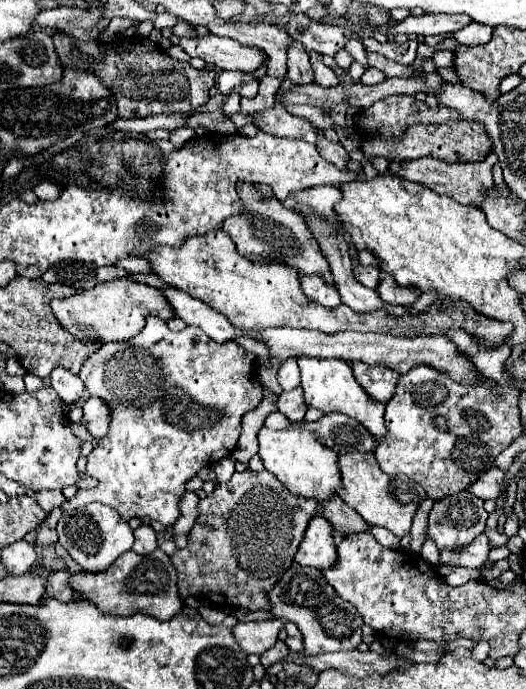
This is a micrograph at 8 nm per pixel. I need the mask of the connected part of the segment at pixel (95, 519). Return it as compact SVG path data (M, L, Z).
M92 502L78 510L66 510L58 520L56 530L60 536L58 542L88 572L104 572L120 554L128 552L134 542L130 524L112 506L100 502Z

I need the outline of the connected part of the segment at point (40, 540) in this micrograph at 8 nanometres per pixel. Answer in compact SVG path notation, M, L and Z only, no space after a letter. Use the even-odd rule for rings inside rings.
M42 522L42 524L40 524L40 530L38 530L36 544L38 544L38 546L46 546L46 544L54 544L54 540L56 540L56 532Z

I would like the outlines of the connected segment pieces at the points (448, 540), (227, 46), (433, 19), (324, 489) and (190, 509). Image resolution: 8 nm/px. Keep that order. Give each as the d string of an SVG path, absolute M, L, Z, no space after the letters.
M462 490L442 498L442 502L434 502L428 520L428 538L432 538L438 548L462 548L484 532L486 518L488 512L482 500Z
M216 34L180 38L180 46L188 56L198 56L220 70L250 72L260 68L264 62L262 50L254 46L242 46L232 38L222 38Z
M420 14L420 16L408 16L402 22L396 22L394 26L388 28L390 34L448 34L462 30L468 26L472 18L466 18L466 14Z
M294 422L294 426L286 430L260 428L258 442L260 442L258 456L262 458L264 468L272 472L280 482L284 482L290 488L290 492L304 498L316 498L318 502L322 502L340 488L342 482L338 470L338 454L320 444L316 434L306 430L302 422Z
M188 492L182 498L182 518L172 526L172 536L182 536L188 534L188 530L192 530L192 526L196 524L198 518L198 494L196 492Z

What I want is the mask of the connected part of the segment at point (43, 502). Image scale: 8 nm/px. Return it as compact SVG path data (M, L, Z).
M40 490L40 492L36 492L36 500L38 500L40 508L42 508L46 514L50 514L52 508L56 508L58 504L62 504L66 498L62 496L60 490Z

